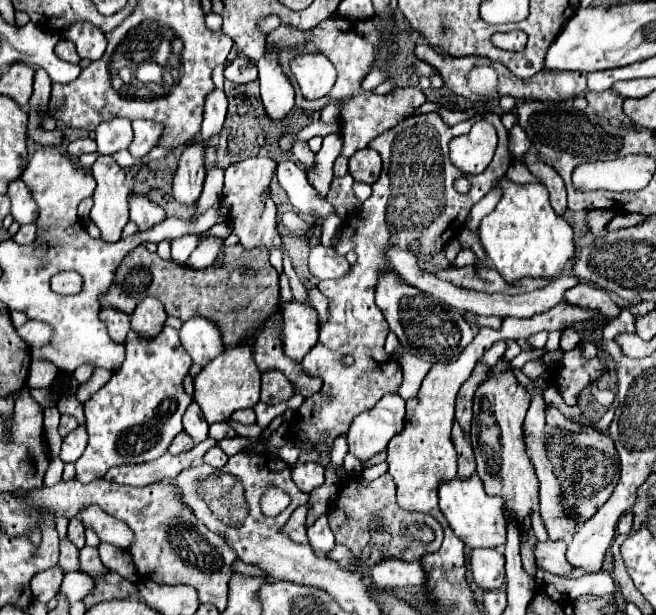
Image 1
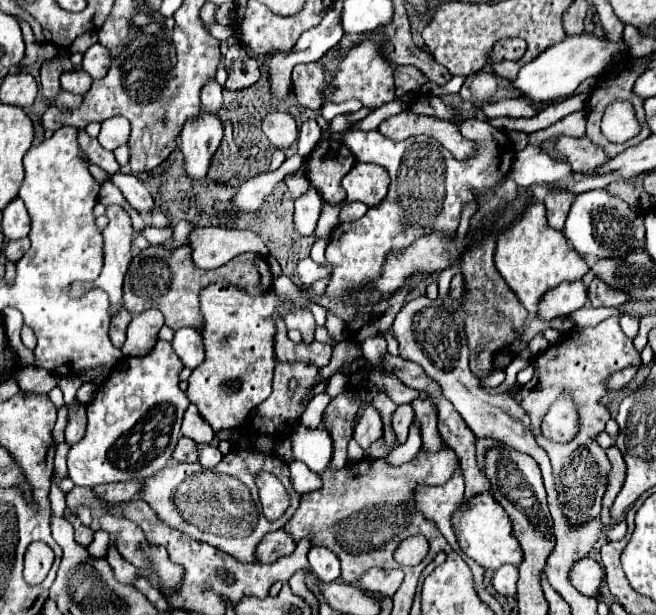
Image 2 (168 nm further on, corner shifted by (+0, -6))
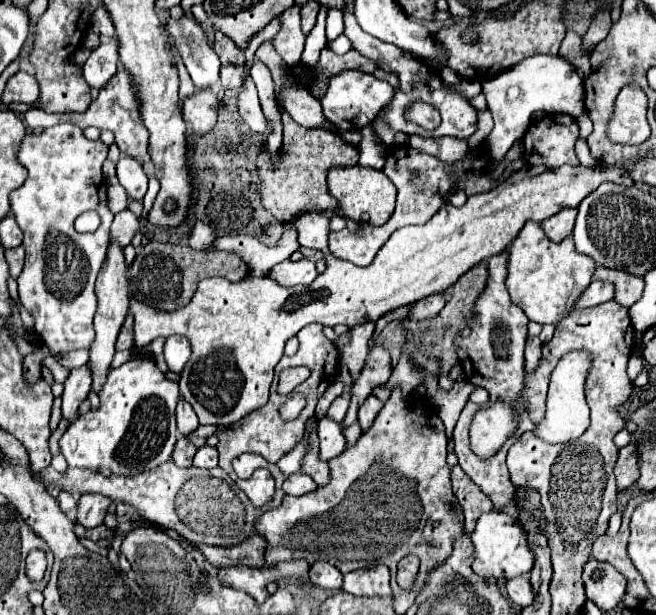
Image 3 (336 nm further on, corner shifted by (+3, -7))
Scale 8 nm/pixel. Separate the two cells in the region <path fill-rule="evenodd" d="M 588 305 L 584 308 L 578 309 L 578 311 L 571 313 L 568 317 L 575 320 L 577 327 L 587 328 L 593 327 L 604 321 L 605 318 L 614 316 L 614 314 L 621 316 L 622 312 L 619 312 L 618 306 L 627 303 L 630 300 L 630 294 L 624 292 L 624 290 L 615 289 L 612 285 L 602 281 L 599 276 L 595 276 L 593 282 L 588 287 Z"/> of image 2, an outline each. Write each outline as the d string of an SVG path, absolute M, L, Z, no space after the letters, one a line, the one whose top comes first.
M595 276L593 282L588 287L588 302L593 307L618 308L630 300L630 294L624 290L615 289L612 285L602 281L599 276Z
M588 303L587 306L571 313L568 317L575 320L577 327L587 328L598 325L605 318L614 316L614 314L621 316L622 312L619 312L618 308L607 308L605 306L596 308Z

